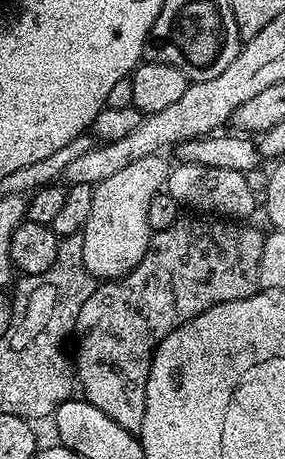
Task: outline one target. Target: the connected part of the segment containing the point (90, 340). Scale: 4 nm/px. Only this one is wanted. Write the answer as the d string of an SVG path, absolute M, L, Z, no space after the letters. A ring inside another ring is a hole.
M196 215L181 216L168 229L153 232L146 255L125 277L105 280L82 303L74 330L74 377L84 388L83 400L98 411L110 415L114 423L126 427L126 431L139 434L142 419L146 419L146 383L150 375L150 363L156 349L182 323L202 315L210 307L227 301L246 299L260 289L258 263L262 263L262 247L265 234L251 229L248 223L233 223L227 219L201 219Z

